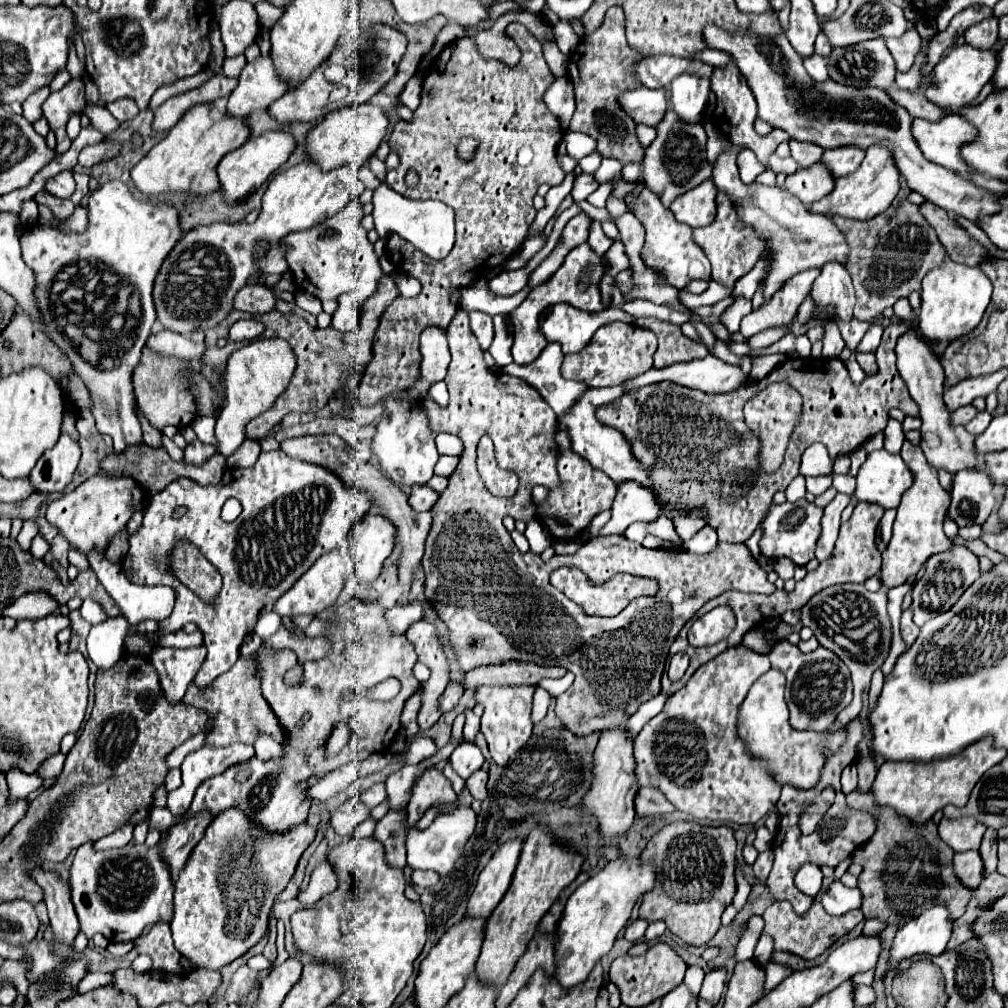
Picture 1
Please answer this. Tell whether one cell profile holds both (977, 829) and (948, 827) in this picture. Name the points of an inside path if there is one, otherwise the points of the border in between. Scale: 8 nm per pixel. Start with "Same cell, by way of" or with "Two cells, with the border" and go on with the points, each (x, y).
Same cell, by way of (977, 830)

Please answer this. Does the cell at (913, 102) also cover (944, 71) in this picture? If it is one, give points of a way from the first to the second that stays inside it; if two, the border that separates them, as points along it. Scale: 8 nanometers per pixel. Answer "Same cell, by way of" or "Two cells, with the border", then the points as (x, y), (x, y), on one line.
Two cells, with the border (918, 91), (926, 99), (938, 105), (938, 107), (948, 109), (950, 112)

